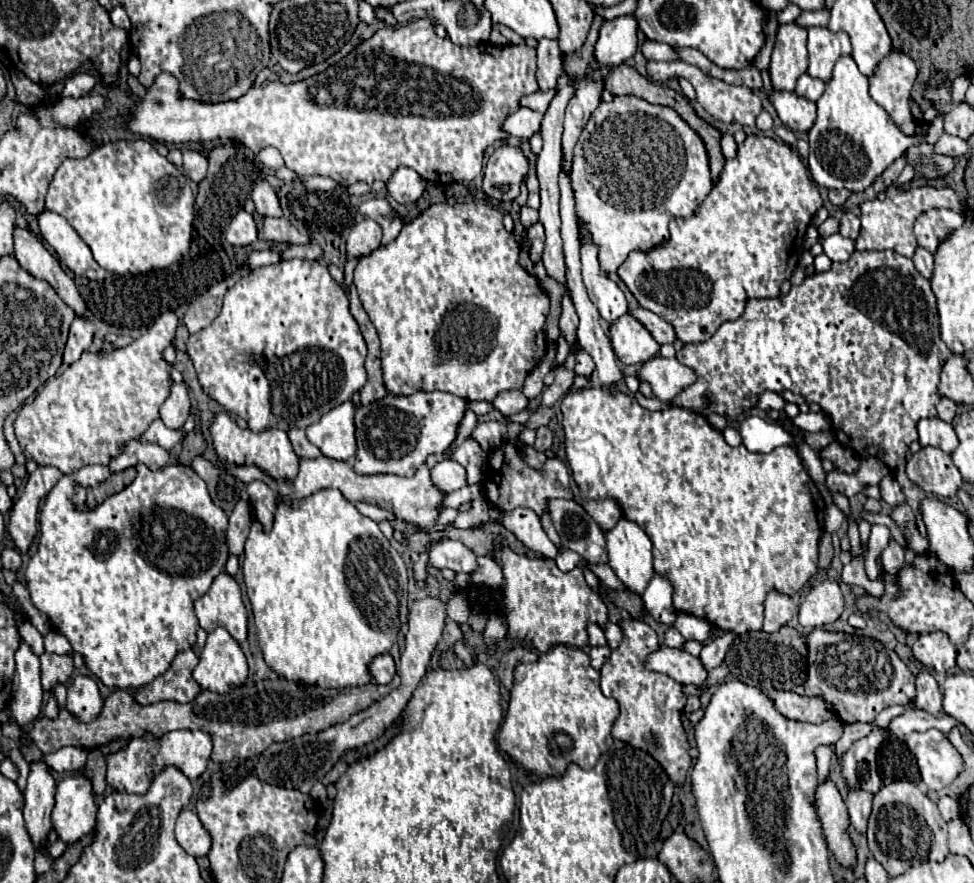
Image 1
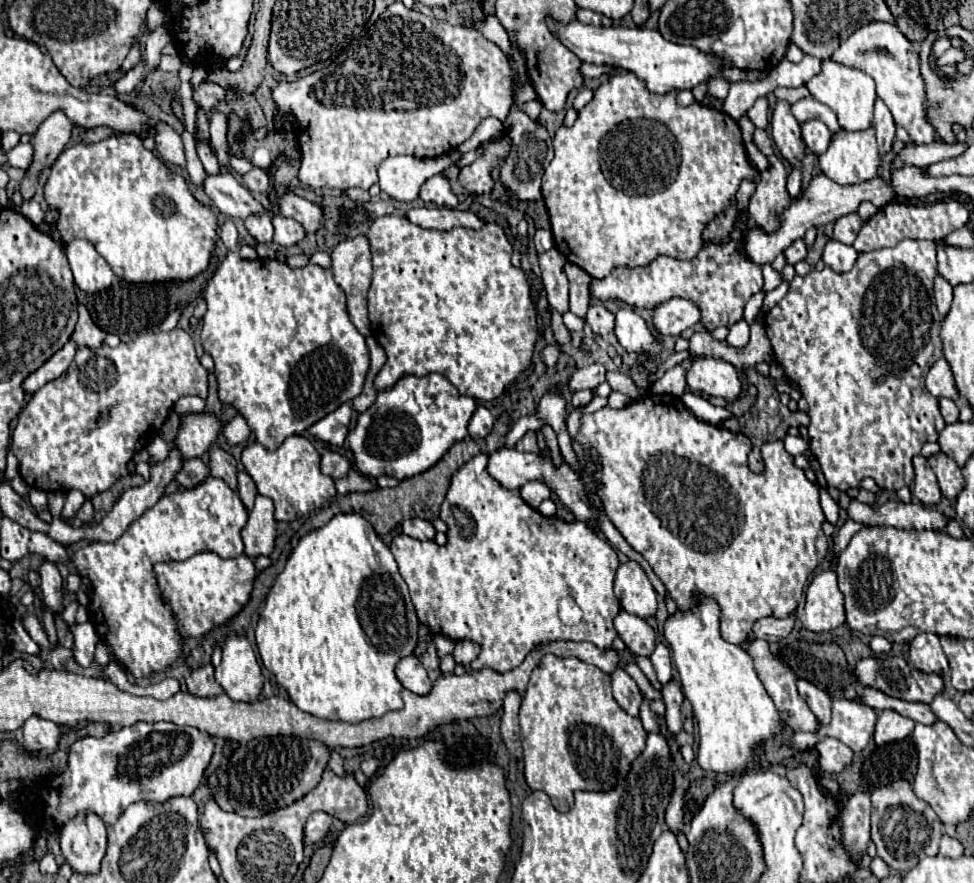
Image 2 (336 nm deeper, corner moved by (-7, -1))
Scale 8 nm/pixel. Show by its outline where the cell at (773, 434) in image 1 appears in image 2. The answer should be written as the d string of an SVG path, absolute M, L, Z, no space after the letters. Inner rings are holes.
M689 391L681 397L681 401L685 403L685 407L697 419L701 419L705 423L711 423L711 425L719 425L719 421L725 421L725 419L731 419L733 417L733 413L727 411L725 407L715 407L707 399L703 399L703 397L695 395L695 393L689 393Z

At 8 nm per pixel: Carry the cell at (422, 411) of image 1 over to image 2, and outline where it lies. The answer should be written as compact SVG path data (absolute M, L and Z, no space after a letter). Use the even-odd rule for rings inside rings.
M439 373L427 377L403 377L391 391L379 393L373 407L359 415L347 445L361 473L407 479L431 469L457 441L467 437L467 423L477 401L463 397Z

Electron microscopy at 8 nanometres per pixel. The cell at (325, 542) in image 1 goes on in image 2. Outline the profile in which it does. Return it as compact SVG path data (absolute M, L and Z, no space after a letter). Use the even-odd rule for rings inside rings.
M339 513L335 515L327 525L313 529L311 533L303 535L299 539L299 543L295 545L295 549L291 551L291 555L287 557L287 563L283 567L283 571L275 577L271 591L267 595L265 601L265 609L261 611L255 635L257 635L257 647L259 647L259 655L261 661L265 665L267 671L271 671L277 679L277 683L281 687L285 687L285 691L289 693L289 699L305 713L311 713L315 717L321 719L341 719L347 723L361 723L373 717L381 717L387 711L397 711L401 709L403 701L401 701L401 683L395 679L395 665L401 657L407 657L413 653L413 645L417 643L417 613L415 613L415 605L411 601L411 595L407 591L407 585L403 581L403 577L399 575L395 557L391 553L391 549L377 537L375 529L357 513Z

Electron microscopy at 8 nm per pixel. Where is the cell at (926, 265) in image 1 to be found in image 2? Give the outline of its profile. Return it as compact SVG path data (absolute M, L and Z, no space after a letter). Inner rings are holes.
M937 275L935 277L935 305L941 317L947 315L951 301L953 301L953 287L949 285L949 281L945 281L945 277Z

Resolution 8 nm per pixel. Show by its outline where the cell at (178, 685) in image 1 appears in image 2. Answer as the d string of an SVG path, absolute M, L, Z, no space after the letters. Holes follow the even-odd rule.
M203 665L199 669L193 669L193 675L189 675L187 683L187 691L195 697L217 697L219 693L223 693L223 689L215 683L213 679L213 665Z

